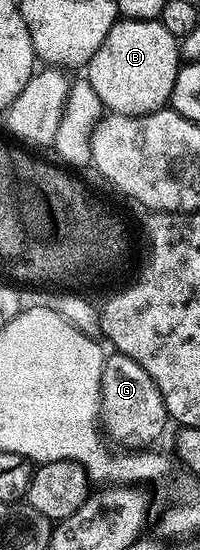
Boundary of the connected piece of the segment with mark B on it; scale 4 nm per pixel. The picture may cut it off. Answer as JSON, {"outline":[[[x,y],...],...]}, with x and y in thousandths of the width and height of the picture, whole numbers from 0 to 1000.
{"outline":[[[790,35],[585,36],[510,85],[440,109],[430,142],[540,205],[685,213],[825,196],[855,185],[870,144],[910,116],[890,71]]]}

